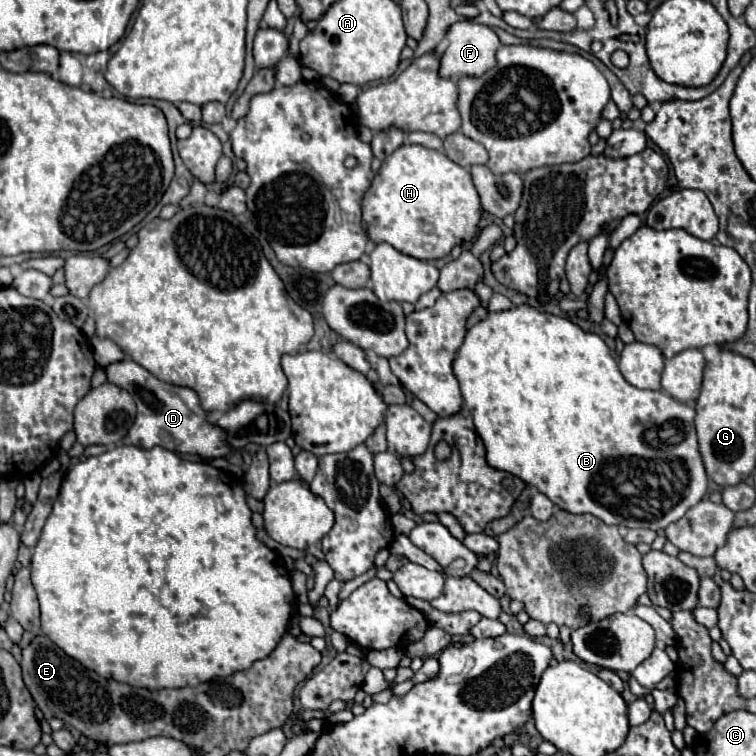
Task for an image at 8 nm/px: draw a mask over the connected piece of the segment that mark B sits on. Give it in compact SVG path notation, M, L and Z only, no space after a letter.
M529 304L513 306L509 310L501 312L489 312L487 318L479 320L475 326L471 326L465 334L465 340L461 348L457 350L457 356L453 360L453 372L461 384L461 394L463 402L469 408L473 422L475 422L475 432L481 436L485 450L487 450L487 464L495 470L505 470L513 476L519 476L523 482L529 486L535 486L539 492L547 494L547 498L557 504L559 508L571 512L571 514L593 514L601 518L605 524L623 524L627 528L651 528L651 530L661 530L667 528L669 524L677 522L679 518L685 516L685 512L695 506L707 492L707 474L705 466L699 454L699 444L697 444L697 434L695 434L695 408L691 404L679 402L673 396L669 396L663 390L641 390L631 386L623 374L619 372L619 366L615 358L611 356L609 346L603 342L601 336L591 334L581 330L577 324L573 324L567 318L539 312L537 308Z

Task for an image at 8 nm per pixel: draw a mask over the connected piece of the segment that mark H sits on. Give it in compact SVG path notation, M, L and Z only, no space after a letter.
M399 146L389 158L381 162L379 172L371 180L369 190L361 198L363 228L373 244L387 242L401 254L413 256L417 260L437 260L451 252L453 246L473 240L479 230L481 202L479 194L471 182L469 170L449 160L443 152L429 150L425 146Z

